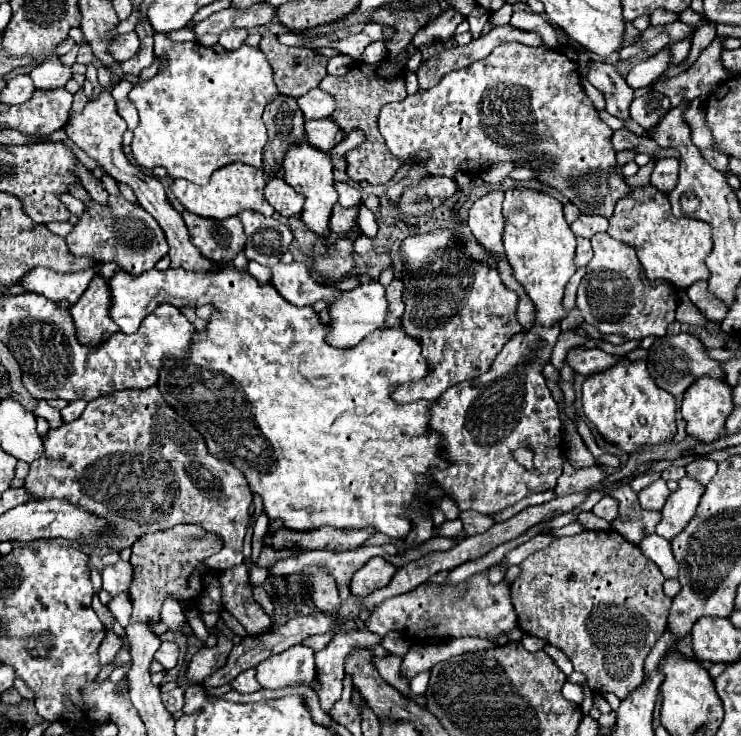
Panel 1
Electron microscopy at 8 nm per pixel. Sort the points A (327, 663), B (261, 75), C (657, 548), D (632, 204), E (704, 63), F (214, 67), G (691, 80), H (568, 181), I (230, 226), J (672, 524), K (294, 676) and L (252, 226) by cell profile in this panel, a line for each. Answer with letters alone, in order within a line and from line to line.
A
B F
C
D
E G
H
I
J
K
L

